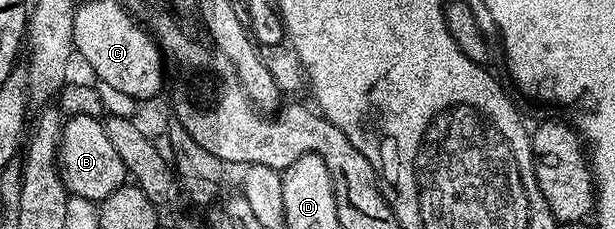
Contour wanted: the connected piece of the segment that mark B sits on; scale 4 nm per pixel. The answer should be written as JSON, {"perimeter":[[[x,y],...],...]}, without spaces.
{"perimeter":[[[74,115],[63,122],[60,131],[58,168],[64,187],[73,197],[105,201],[110,194],[126,183],[126,170],[121,156],[114,151],[100,117]]]}

